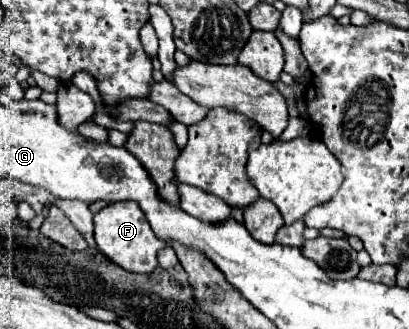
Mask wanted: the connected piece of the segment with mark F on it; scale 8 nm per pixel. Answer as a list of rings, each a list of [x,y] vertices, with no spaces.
[[[112,202],[106,208],[102,208],[98,214],[94,214],[94,238],[100,248],[100,252],[130,272],[148,274],[158,266],[156,254],[166,246],[162,238],[156,238],[156,234],[150,228],[150,222],[142,214],[142,208],[136,202]]]

